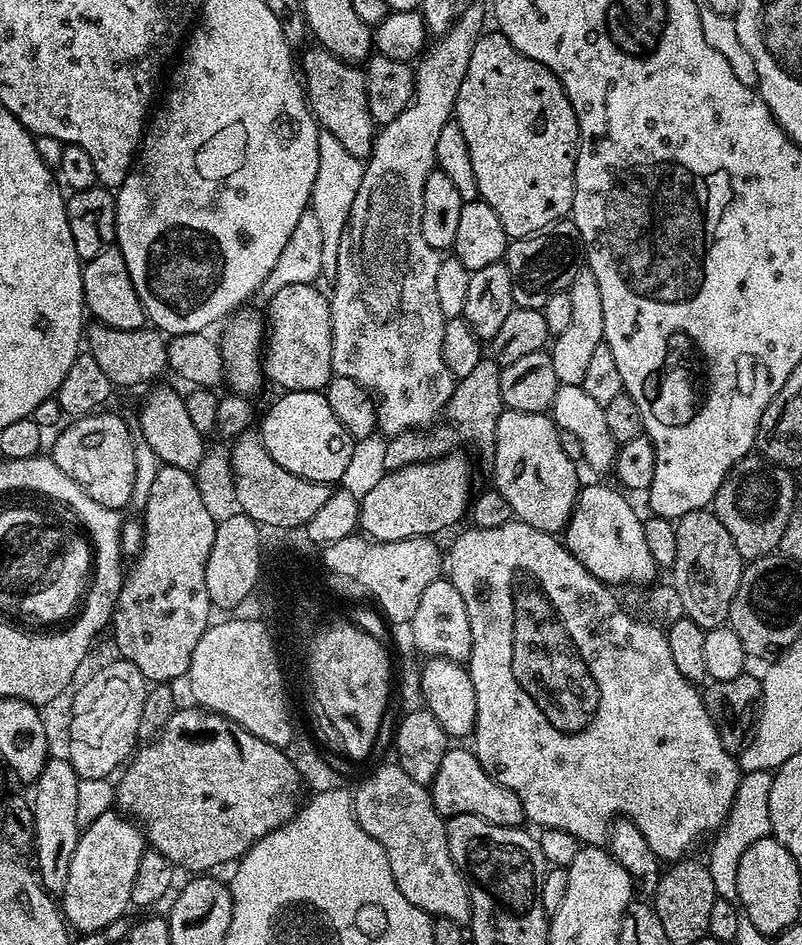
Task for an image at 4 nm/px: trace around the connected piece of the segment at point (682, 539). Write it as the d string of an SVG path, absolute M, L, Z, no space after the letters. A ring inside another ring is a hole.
M711 510L691 512L675 521L678 538L678 556L670 569L670 583L682 598L684 615L706 630L719 628L730 614L730 602L738 590L738 582L744 573L745 561L734 546L734 538L726 534L726 526L718 522Z

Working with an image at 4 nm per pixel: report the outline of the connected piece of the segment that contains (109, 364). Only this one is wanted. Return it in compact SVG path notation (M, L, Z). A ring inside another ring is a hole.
M92 322L86 328L86 348L98 362L98 367L106 373L106 378L117 389L132 388L135 384L151 385L165 371L168 365L168 340L159 331L147 327L134 330L118 330L99 322Z

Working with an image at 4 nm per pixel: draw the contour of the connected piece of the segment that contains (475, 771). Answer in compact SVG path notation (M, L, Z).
M449 747L448 753L442 758L442 766L438 766L438 774L431 782L430 793L437 814L443 818L458 814L475 814L478 818L503 828L523 825L524 811L518 794L496 781L480 765L475 752L464 748Z

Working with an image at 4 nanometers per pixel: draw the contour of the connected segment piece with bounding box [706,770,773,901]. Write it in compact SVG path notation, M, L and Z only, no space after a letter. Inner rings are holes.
M769 770L745 772L738 782L738 790L734 794L734 802L728 811L728 818L711 837L712 849L708 852L706 863L710 870L710 878L714 881L714 890L721 900L735 901L738 894L738 862L742 862L742 854L754 842L770 835L770 786L773 773Z

